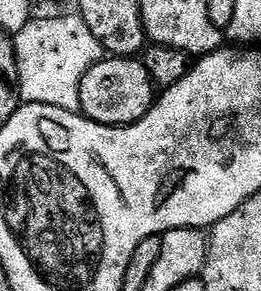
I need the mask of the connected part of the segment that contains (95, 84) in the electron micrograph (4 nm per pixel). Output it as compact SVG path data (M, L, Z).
M106 56L97 61L83 75L79 84L80 114L100 125L124 127L134 125L147 111L151 111L155 100L155 84L149 69L141 59Z

